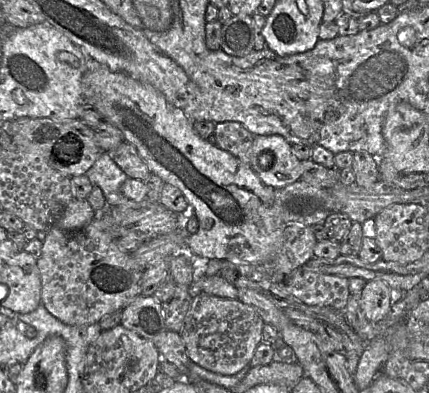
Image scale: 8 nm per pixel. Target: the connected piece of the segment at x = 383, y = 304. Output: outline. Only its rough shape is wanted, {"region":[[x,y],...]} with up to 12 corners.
{"region":[[367,281],[358,299],[365,317],[382,323],[392,303],[390,287]]}

